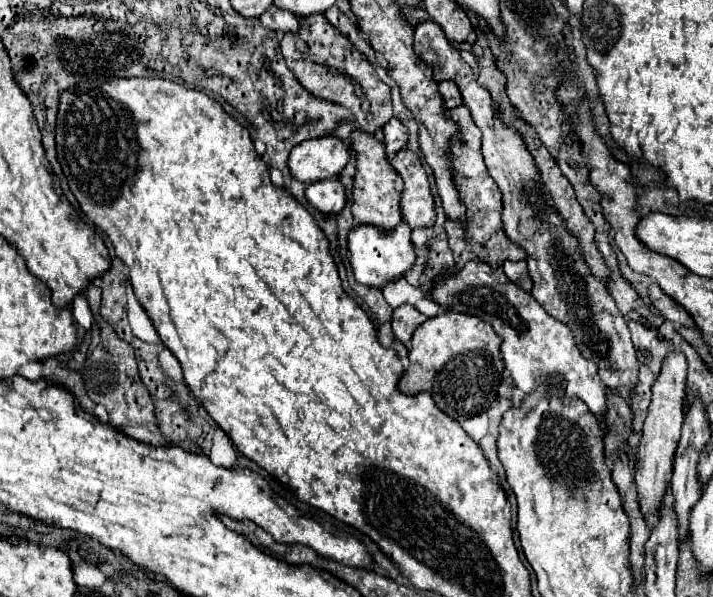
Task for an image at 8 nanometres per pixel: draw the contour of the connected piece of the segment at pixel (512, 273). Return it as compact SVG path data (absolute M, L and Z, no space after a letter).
M525 260L504 262L503 271L510 280L515 283L523 290L529 292L532 290L532 281L528 275L527 264Z

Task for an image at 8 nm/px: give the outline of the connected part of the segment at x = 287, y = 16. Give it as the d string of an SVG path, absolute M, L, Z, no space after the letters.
M271 6L259 20L265 28L275 30L275 32L283 32L283 34L291 32L293 34L295 30L299 30L299 20L291 12L279 10L277 6Z

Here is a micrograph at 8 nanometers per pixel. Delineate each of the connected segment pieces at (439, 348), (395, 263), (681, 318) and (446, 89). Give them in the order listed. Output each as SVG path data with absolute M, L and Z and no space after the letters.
M453 310L433 316L425 320L411 338L411 348L409 348L411 364L405 370L403 378L399 380L399 390L403 390L405 394L431 392L435 404L453 420L463 420L463 418L481 414L497 400L497 388L501 384L501 374L505 368L501 360L499 344L501 344L501 338L495 334L493 326L489 322L483 322L481 318L467 316L461 312L453 312Z
M401 222L397 228L393 228L387 234L385 230L375 226L363 226L363 224L357 226L349 234L349 254L351 254L355 280L377 290L383 290L389 282L395 282L401 276L405 276L405 272L411 270L417 260L415 246L411 242L411 228L407 222Z
M655 282L649 286L649 296L651 296L653 304L661 310L663 318L667 318L671 322L677 322L677 324L683 324L683 326L697 328L691 314L687 314L687 310L683 310L683 306L677 306L677 302L673 302L673 298L667 298Z
M443 80L443 82L439 84L439 92L443 94L443 100L445 100L445 106L447 106L447 108L455 108L455 106L461 106L461 104L463 104L463 98L461 98L459 88L455 86L455 82Z

